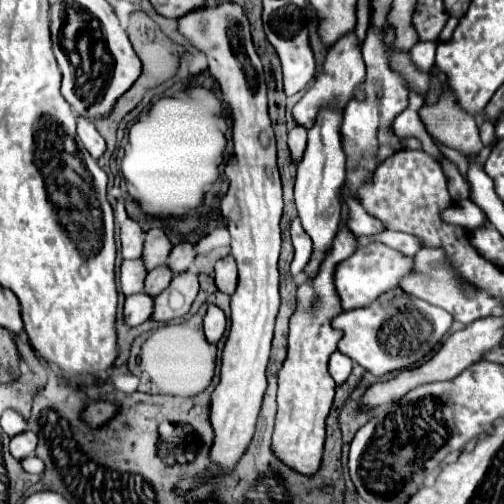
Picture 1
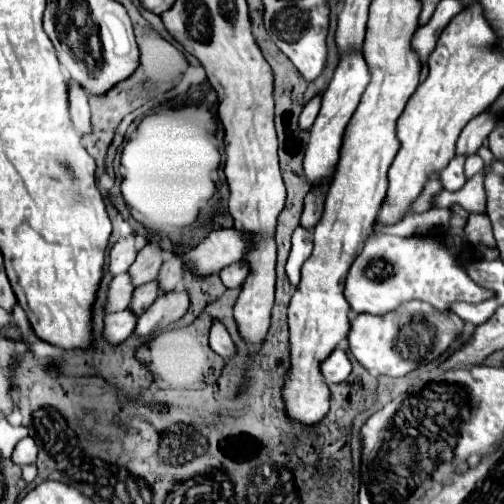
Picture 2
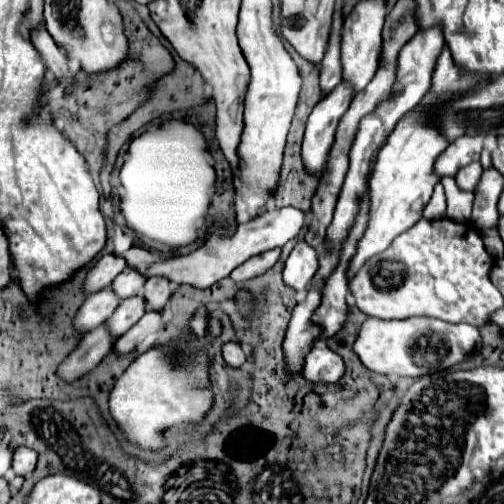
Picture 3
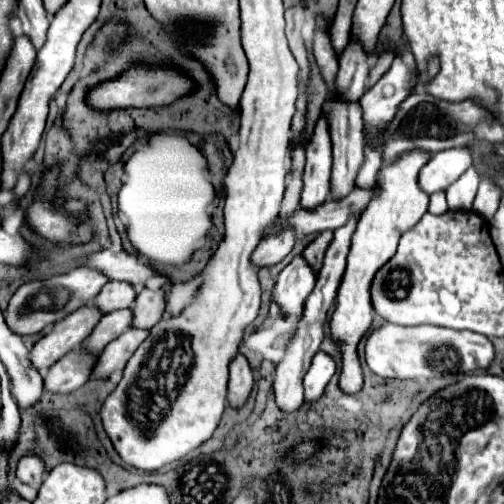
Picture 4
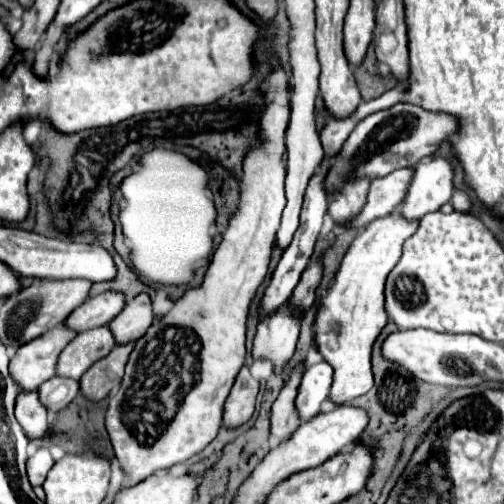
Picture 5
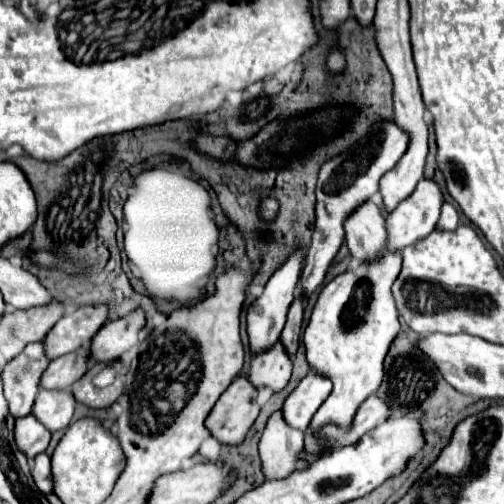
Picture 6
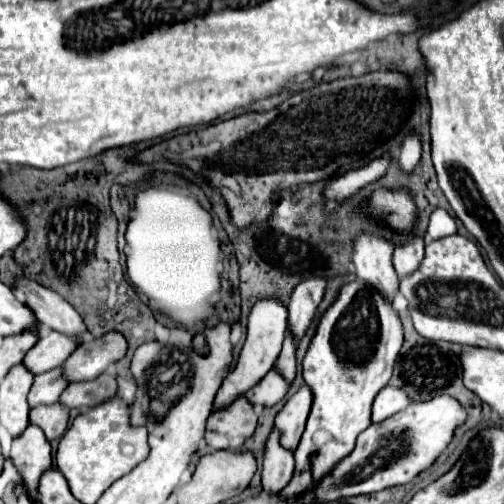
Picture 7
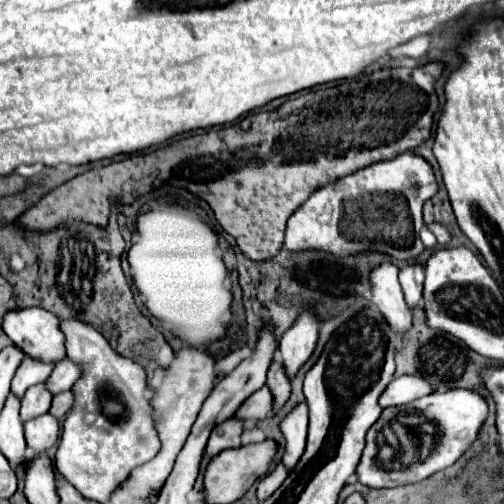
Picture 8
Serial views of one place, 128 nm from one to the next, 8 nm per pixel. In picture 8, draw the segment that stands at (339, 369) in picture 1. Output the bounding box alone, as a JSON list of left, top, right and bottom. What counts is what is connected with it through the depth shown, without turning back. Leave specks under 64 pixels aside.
[280,404,308,470]

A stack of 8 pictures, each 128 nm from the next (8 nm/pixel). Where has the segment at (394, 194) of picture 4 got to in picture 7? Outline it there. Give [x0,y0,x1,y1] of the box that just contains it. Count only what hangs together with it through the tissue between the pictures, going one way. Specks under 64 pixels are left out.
[280,280,402,498]

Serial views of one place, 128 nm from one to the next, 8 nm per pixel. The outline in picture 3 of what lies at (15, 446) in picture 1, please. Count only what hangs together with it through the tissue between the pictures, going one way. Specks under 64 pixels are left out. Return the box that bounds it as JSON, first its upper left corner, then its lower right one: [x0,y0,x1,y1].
[12,446,36,476]

